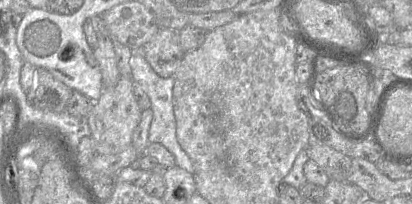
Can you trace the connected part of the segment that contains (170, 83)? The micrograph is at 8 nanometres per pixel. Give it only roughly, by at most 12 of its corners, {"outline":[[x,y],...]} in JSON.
{"outline":[[142,52],[130,58],[131,79],[153,111],[148,140],[193,174],[176,136],[174,76],[162,78]]}

